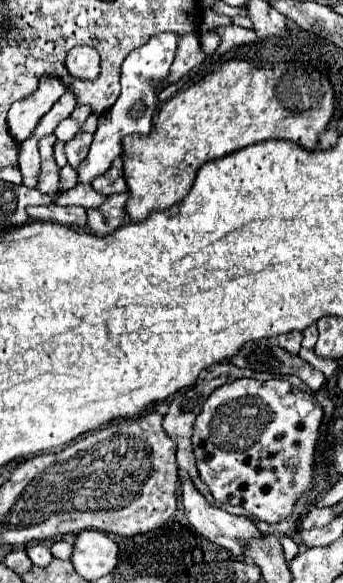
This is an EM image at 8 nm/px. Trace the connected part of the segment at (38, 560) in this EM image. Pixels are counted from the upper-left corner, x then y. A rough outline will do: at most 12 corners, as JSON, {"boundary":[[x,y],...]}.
{"boundary":[[43,543],[27,547],[33,565],[49,565],[53,559]]}

